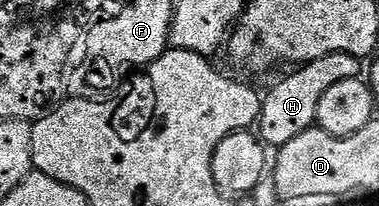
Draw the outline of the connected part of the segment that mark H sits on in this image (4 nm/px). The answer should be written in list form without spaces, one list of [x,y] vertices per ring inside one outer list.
[[[336,52],[323,58],[315,58],[310,64],[302,64],[292,69],[290,76],[285,76],[273,89],[264,93],[261,102],[261,119],[259,121],[259,136],[270,149],[279,150],[291,138],[299,138],[308,128],[317,123],[319,101],[323,94],[335,86],[335,82],[347,82],[358,79],[362,75],[362,57]]]

